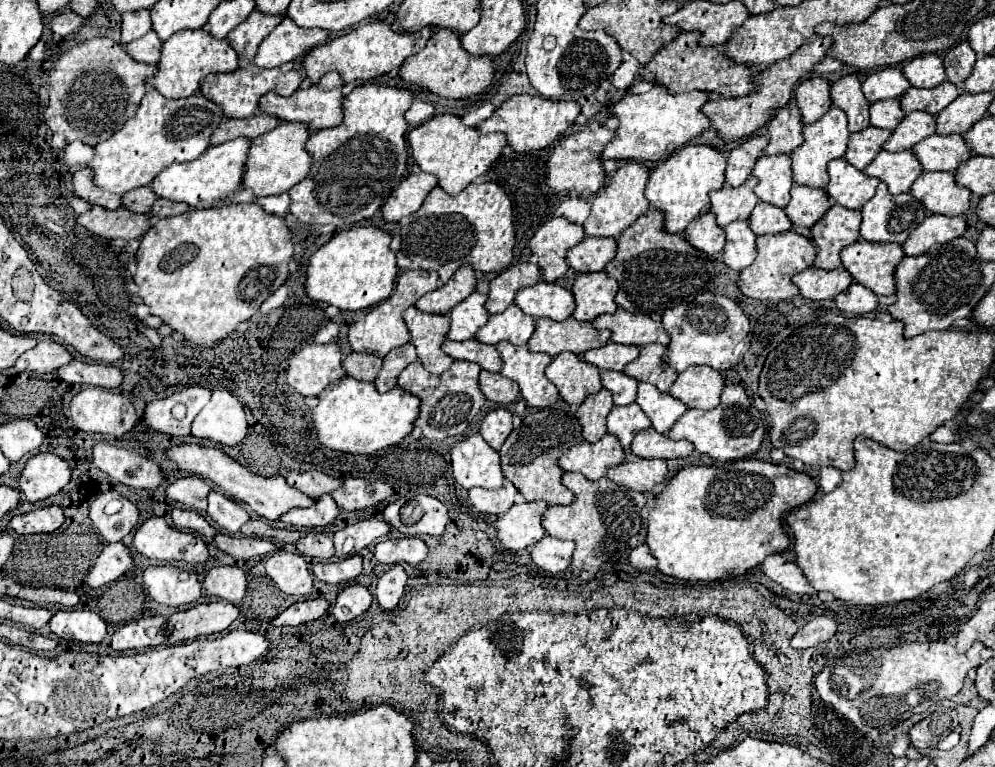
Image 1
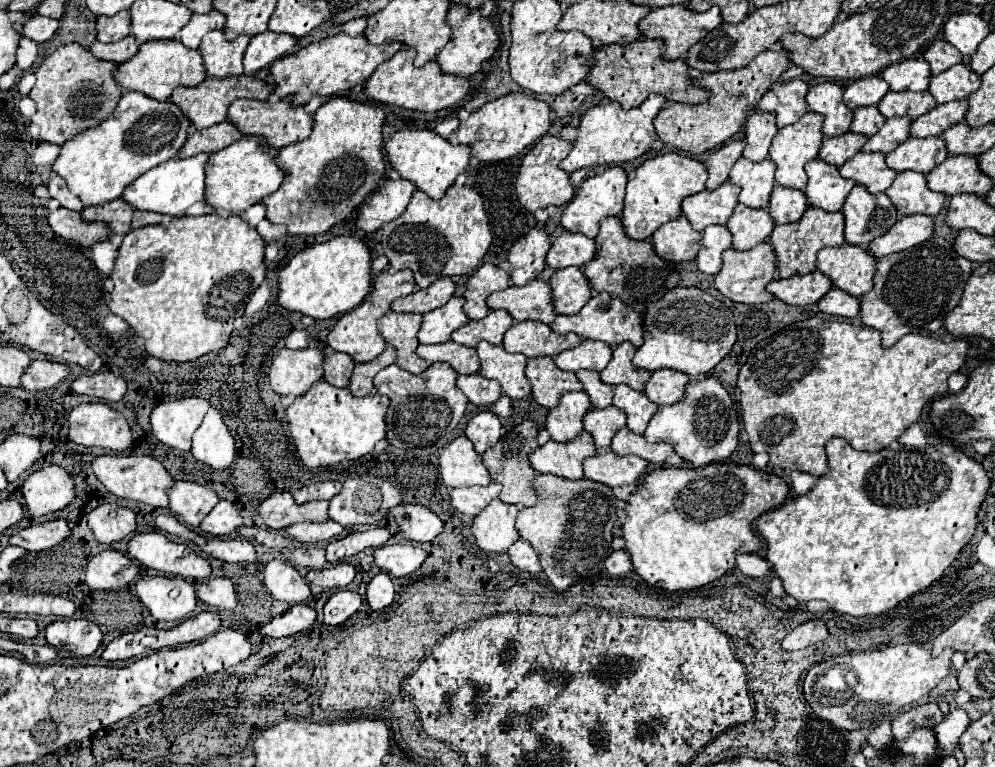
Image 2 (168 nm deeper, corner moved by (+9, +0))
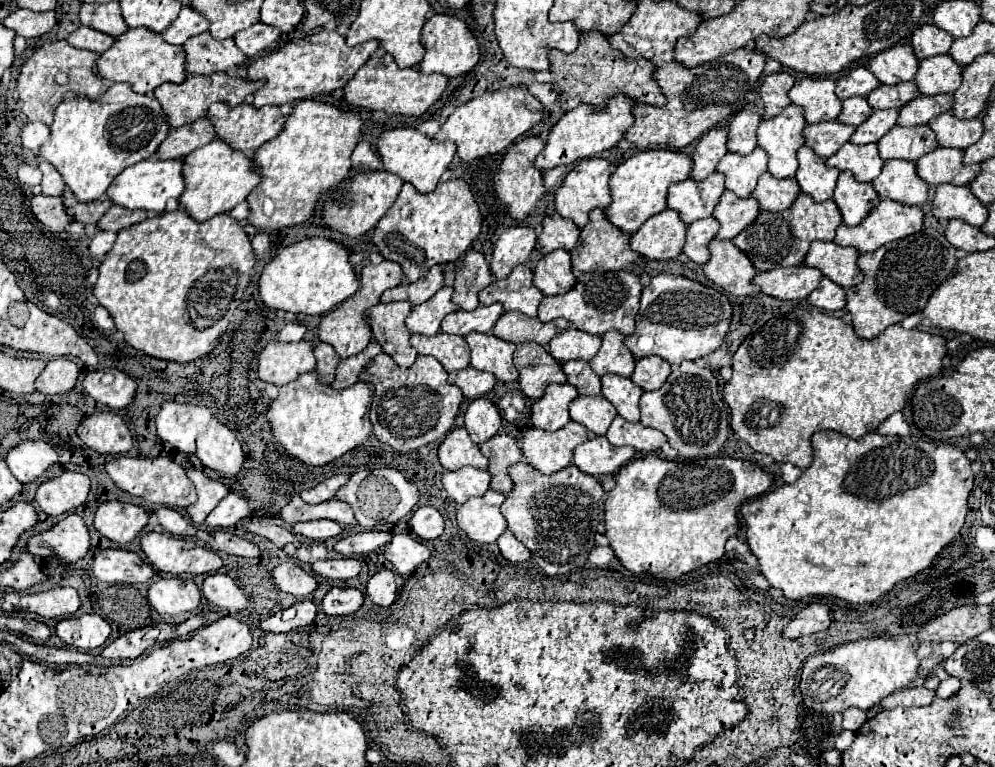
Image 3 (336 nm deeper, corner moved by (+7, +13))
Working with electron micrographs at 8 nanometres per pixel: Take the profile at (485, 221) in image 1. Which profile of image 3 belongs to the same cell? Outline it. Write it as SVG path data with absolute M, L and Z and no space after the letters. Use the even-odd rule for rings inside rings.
M447 180L429 194L417 194L405 182L393 206L377 222L371 242L385 260L393 260L403 268L407 282L415 282L431 266L459 260L479 232L479 206L463 180Z

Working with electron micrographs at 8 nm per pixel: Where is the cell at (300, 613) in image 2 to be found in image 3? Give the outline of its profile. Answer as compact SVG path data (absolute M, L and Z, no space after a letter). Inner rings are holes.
M303 600L303 602L297 602L297 604L293 604L290 608L279 611L277 614L269 616L269 618L265 618L259 626L265 632L285 634L285 632L291 632L295 628L313 624L317 612L319 610L317 610L317 606L311 600Z

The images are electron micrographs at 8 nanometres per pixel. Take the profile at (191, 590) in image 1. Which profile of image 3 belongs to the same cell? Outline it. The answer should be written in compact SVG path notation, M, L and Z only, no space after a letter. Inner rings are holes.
M159 578L149 586L149 602L159 614L195 612L201 606L201 590L191 578Z

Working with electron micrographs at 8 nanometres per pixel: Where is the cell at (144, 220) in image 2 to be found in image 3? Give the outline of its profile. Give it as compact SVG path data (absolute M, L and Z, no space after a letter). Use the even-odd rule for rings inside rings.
M111 206L97 222L97 228L109 230L109 232L119 232L133 224L139 224L145 218L147 218L147 212L143 212L143 210L121 210L119 206Z

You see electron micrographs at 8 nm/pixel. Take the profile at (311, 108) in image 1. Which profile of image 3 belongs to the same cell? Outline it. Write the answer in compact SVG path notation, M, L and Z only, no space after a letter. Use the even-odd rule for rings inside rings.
M217 102L217 104L209 106L207 118L209 118L209 122L213 124L215 134L217 134L219 140L227 142L233 150L239 150L239 152L243 152L243 154L251 154L251 152L255 152L261 144L269 142L271 138L275 138L275 136L281 132L281 128L283 128L287 116L283 116L277 106L253 108L251 104L239 104L239 106L235 106L235 108L231 108L231 106L225 106L223 102Z

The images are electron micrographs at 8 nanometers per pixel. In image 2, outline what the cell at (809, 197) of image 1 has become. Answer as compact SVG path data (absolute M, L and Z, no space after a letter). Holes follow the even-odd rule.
M777 185L771 193L769 201L769 213L777 225L781 223L795 223L803 217L803 213L809 207L809 199L799 189L789 189L783 185Z

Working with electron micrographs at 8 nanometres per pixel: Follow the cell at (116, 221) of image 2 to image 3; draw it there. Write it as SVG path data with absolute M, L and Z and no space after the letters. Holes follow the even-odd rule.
M63 190L61 198L63 198L65 212L67 212L75 222L81 222L81 224L97 224L99 218L105 214L105 210L111 208L111 202L109 202L109 200L77 202L77 200L69 194L69 190Z

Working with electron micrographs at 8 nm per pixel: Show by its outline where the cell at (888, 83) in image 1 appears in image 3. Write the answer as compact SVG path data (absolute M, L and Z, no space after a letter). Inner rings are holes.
M859 66L859 68L851 68L849 72L845 72L839 82L837 82L837 88L835 88L835 94L845 100L849 96L867 96L871 94L875 88L879 86L877 78L873 78L873 74Z

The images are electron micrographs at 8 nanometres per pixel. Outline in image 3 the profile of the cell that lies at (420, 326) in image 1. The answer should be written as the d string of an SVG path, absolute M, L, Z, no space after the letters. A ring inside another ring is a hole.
M409 302L375 304L367 310L367 322L375 342L379 342L383 352L391 356L397 366L411 366L417 358L417 352L413 346L409 346L411 332L405 330L405 318L409 316L409 310Z

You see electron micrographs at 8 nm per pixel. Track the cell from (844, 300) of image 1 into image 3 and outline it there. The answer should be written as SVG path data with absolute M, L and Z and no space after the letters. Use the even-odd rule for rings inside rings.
M821 278L819 286L807 296L807 302L819 310L835 312L845 308L845 290L837 286L835 282L829 282L829 278Z

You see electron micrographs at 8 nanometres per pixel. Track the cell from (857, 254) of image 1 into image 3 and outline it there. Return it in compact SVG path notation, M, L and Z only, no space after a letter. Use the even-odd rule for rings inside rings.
M813 242L803 260L805 266L821 270L821 274L843 288L857 286L861 272L857 270L859 252L853 248L841 248L835 242Z

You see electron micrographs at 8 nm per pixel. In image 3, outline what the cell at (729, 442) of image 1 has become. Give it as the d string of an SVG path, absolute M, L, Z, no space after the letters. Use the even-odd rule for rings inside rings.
M681 362L679 368L673 366L659 390L643 392L639 408L641 424L663 432L669 446L685 460L713 456L725 444L729 434L729 408L723 402L723 392L711 370L699 362Z

